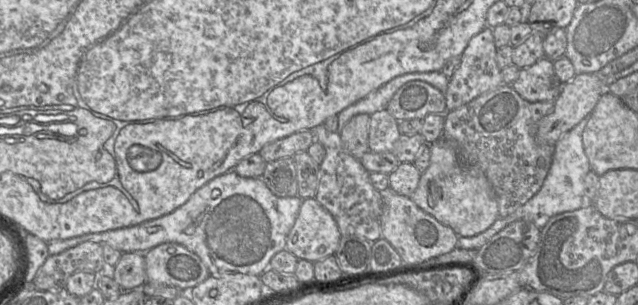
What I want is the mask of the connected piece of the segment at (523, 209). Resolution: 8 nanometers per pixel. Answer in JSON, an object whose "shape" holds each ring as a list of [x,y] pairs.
{"shape":[[[590,115],[584,117],[575,127],[564,133],[555,144],[550,169],[539,191],[525,204],[518,207],[505,218],[498,218],[488,229],[473,237],[459,236],[456,247],[461,249],[480,249],[490,238],[517,220],[529,220],[538,229],[542,229],[549,219],[567,211],[574,211],[583,206],[584,178],[591,170],[589,160],[583,148],[583,130]]]}

